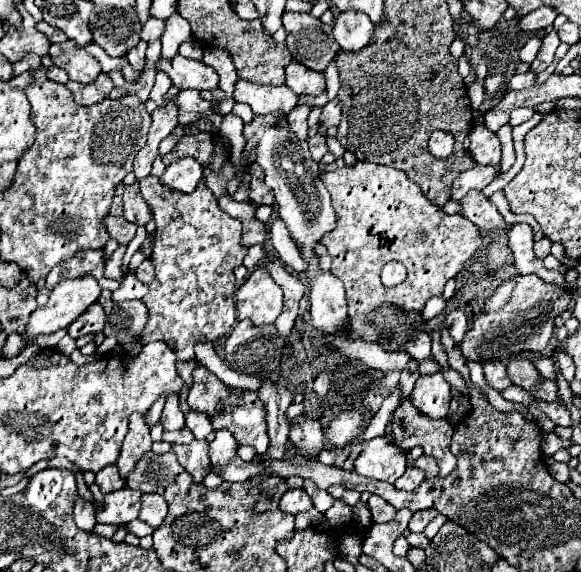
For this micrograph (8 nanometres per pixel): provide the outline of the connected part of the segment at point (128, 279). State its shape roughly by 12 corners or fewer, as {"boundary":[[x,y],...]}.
{"boundary":[[128,273],[112,299],[142,299],[148,285],[140,283],[134,273]]}

